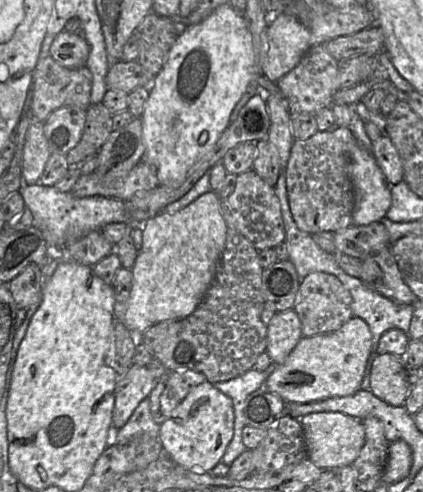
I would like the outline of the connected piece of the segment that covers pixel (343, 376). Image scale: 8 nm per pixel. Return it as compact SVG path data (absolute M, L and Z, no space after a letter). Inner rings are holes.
M353 316L334 332L303 336L287 359L276 366L264 387L280 395L287 403L308 403L353 395L361 389L371 348L372 334L367 322Z

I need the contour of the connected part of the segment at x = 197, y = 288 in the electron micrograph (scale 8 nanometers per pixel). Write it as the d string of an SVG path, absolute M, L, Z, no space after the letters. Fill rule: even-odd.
M216 192L202 194L174 214L159 213L142 224L142 247L132 274L124 324L141 333L152 325L189 316L211 286L226 243L228 226Z

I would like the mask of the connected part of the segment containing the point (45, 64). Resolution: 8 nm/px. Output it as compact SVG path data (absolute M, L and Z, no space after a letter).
M50 55L38 59L30 90L31 117L34 122L44 122L54 110L67 105L87 111L91 106L91 89L92 74L87 66L66 68L57 64Z

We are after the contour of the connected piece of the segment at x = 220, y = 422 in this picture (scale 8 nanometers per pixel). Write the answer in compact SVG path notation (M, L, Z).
M204 381L194 387L172 411L171 416L160 424L158 437L172 460L188 469L211 471L223 458L227 446L234 434L234 408L232 399L214 387L209 381Z

